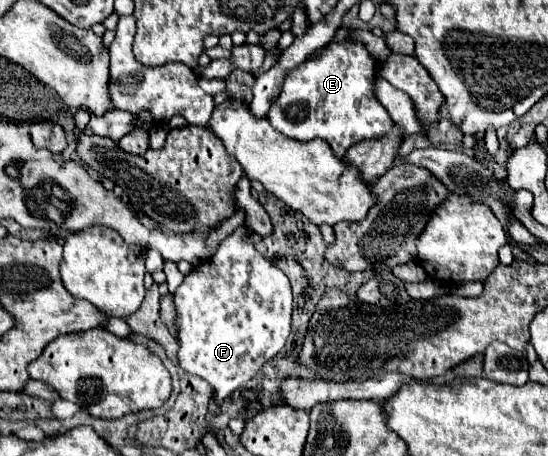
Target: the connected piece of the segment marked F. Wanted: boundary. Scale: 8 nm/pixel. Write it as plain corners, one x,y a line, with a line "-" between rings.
241,224
239,228
235,228
233,234
227,236
227,238
221,242
221,246
219,246
219,250
215,252
215,256
211,258
211,262
203,262
203,264
199,264
195,270
191,270
191,272
185,276
183,284
177,288
177,294
175,294
177,326
179,326
177,338
179,338
179,346
181,346
181,348
179,348
179,364
181,364
183,370
187,370
187,372
191,372
191,374
201,376
203,380
207,380
207,382
213,386
217,400
223,400
223,398
229,396
233,390
237,390
237,388
243,386
247,380
251,380
251,378
263,368
263,364
265,364
267,360
271,360
271,358
285,346
285,340
287,340
287,336
291,334
291,310
293,310
293,308
291,308
291,302
293,302
293,298
291,298
289,280
287,280
287,276
285,276
273,262
265,260
265,258
255,250
255,246
253,246
253,242
249,240
249,236
251,236
251,230
249,230
247,226

